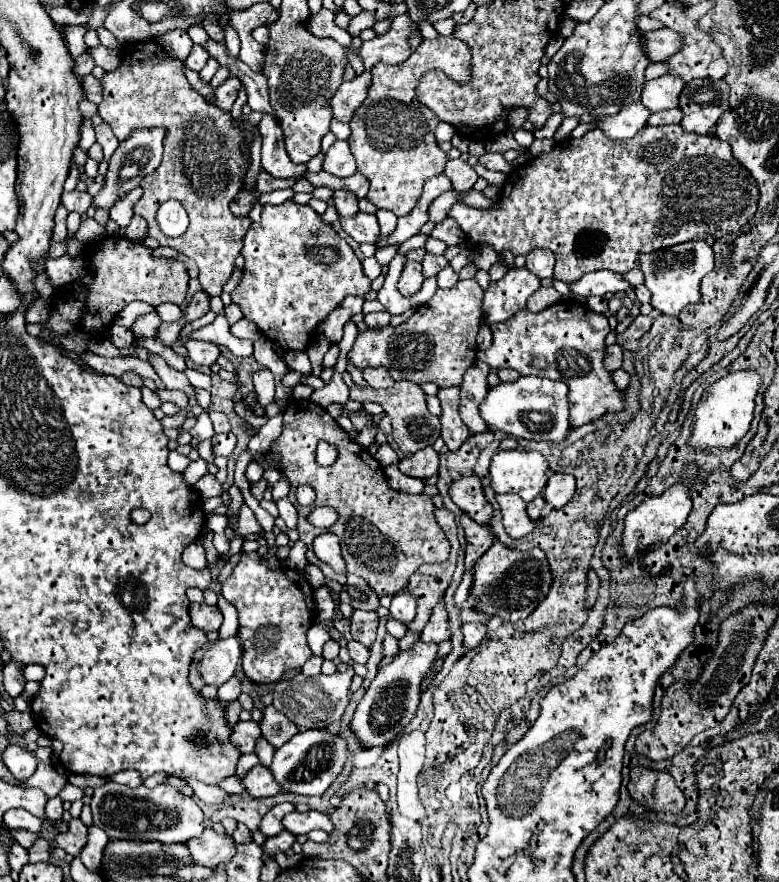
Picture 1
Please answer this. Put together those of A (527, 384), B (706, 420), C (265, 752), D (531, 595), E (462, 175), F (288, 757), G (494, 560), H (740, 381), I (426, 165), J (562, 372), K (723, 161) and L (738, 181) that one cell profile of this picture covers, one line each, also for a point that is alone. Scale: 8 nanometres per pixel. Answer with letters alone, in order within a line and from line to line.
A
B H
C
D G
E
F
I
J
K L

